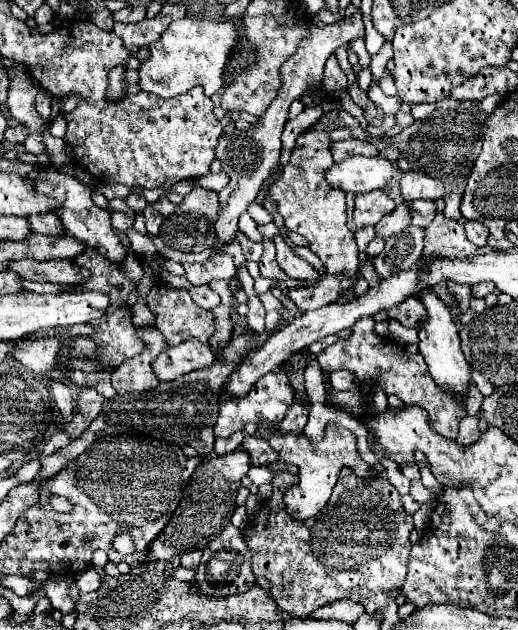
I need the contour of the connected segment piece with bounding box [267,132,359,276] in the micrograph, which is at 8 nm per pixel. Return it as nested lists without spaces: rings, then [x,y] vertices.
[[[305,132],[297,138],[289,164],[283,170],[281,180],[277,180],[267,198],[277,202],[279,214],[283,216],[285,230],[297,232],[307,238],[311,252],[315,252],[327,266],[327,274],[349,274],[357,276],[357,244],[353,232],[347,228],[345,212],[345,192],[331,188],[325,182],[325,170],[333,164],[331,138],[327,132]]]

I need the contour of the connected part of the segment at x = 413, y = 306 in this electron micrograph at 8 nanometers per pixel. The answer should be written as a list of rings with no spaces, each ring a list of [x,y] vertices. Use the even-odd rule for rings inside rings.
[[[407,298],[403,304],[395,306],[387,312],[391,318],[401,322],[405,328],[421,328],[421,322],[425,320],[425,306],[417,298]]]

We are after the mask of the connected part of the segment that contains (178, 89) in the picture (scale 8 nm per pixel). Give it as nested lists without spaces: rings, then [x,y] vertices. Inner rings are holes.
[[[199,18],[175,20],[157,42],[149,46],[151,56],[139,66],[139,86],[143,92],[157,94],[161,98],[179,96],[193,86],[203,86],[205,96],[213,96],[225,84],[223,70],[231,56],[241,50],[239,32],[233,22],[211,22]]]

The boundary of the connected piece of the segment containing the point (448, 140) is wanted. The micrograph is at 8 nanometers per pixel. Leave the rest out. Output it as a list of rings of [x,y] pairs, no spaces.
[[[463,100],[457,108],[435,112],[429,118],[415,120],[411,126],[403,128],[399,136],[393,138],[393,142],[399,144],[401,158],[397,162],[399,172],[417,170],[425,172],[433,178],[439,178],[445,182],[445,218],[459,220],[459,204],[463,198],[463,190],[467,184],[467,176],[473,168],[473,162],[477,154],[481,152],[483,142],[483,124],[487,122],[487,114],[479,108],[479,100]]]

